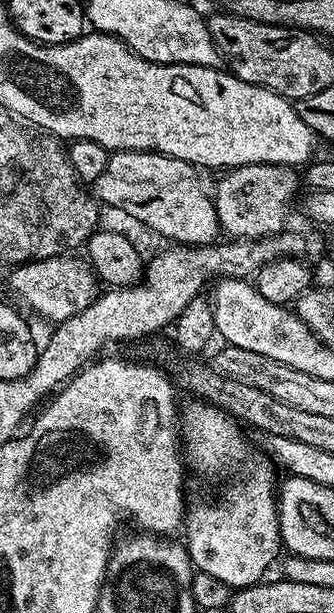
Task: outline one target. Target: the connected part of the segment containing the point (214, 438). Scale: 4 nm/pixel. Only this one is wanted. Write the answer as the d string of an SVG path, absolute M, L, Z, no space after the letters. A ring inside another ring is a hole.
M193 400L193 403L186 410L184 407L179 414L179 437L186 463L193 465L194 462L201 474L238 474L237 482L227 483L221 497L215 502L201 502L194 510L192 507L186 513L183 523L183 545L189 552L190 562L200 573L215 576L215 580L223 580L223 584L231 588L254 586L256 582L262 581L272 566L274 569L283 550L277 515L279 478L273 475L274 463L269 455L258 447L257 451L237 428L238 423L226 410L202 400Z

